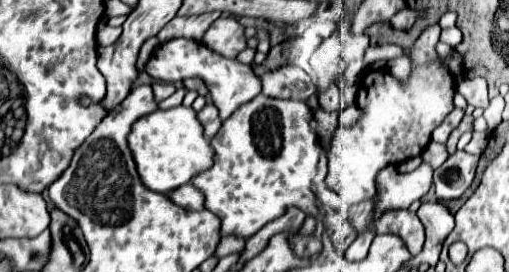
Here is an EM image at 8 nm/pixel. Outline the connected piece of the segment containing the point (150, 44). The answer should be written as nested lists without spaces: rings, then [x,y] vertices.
[[[156,36],[149,38],[142,45],[142,48],[140,50],[139,57],[137,60],[137,68],[140,72],[144,70],[145,63],[150,58],[151,54],[153,54],[153,50],[155,50],[157,46],[160,46],[160,42]]]

